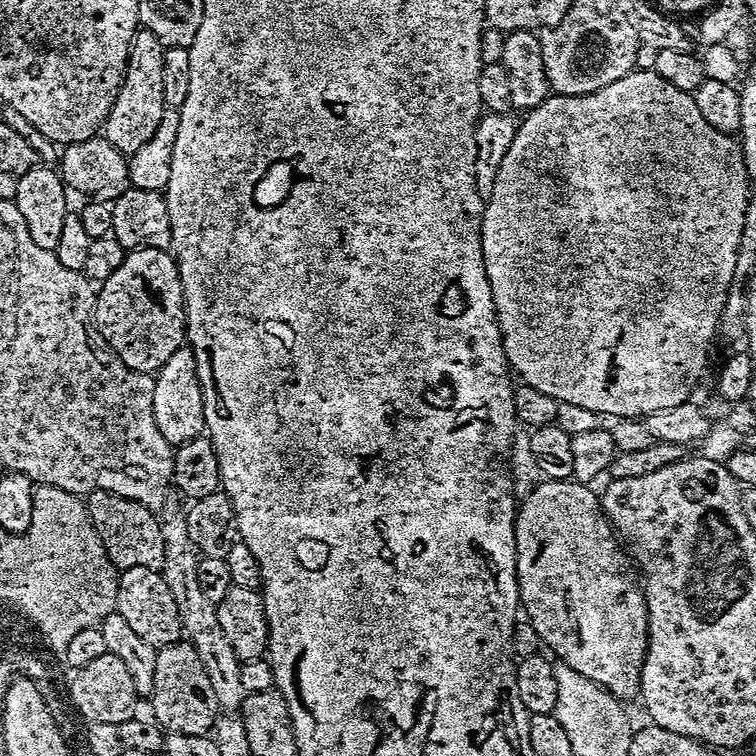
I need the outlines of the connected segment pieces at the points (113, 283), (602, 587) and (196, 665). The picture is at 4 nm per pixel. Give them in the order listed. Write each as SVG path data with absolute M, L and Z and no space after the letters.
M163 248L131 249L122 266L99 285L94 315L102 338L130 370L154 374L174 350L186 344L184 295L176 257Z
M544 478L534 491L519 501L516 510L516 581L520 608L534 630L538 630L541 645L559 663L570 666L570 670L576 670L582 678L605 688L617 700L628 702L640 691L640 675L648 649L648 607L637 577L628 573L629 561L604 514L601 497L597 493L595 496L592 490L589 485L571 478Z
M177 642L157 651L154 690L150 703L153 712L151 715L157 724L168 732L207 736L215 729L218 709L214 698L214 686L210 686L210 678L206 678L206 670L192 644Z

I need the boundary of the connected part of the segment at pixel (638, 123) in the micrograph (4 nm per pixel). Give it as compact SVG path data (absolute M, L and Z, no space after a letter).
M634 70L626 78L618 78L618 82L602 86L602 90L590 94L550 94L538 107L531 109L525 115L528 117L519 121L512 148L506 150L504 164L498 166L498 178L494 180L496 188L490 190L490 198L484 202L485 214L480 231L484 265L488 268L486 276L509 369L523 383L534 386L534 390L542 390L542 394L550 394L550 398L562 403L584 406L604 418L630 415L645 418L652 412L670 410L690 400L692 387L700 380L696 372L707 366L708 347L718 336L722 306L734 280L744 213L750 207L747 182L736 180L735 174L728 172L728 160L732 164L744 161L739 143L732 142L728 152L720 148L716 140L722 133L714 130L714 126L698 114L692 93L670 86L670 82L658 78L656 72L640 71Z

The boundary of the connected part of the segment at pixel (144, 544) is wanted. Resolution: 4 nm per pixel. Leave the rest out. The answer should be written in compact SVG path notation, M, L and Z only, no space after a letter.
M99 490L88 493L86 503L90 522L98 538L102 538L102 546L116 569L123 570L136 566L157 570L162 568L164 539L157 513L136 500Z

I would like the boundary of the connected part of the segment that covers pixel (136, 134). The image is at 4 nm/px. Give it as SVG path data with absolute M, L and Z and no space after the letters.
M137 27L128 51L120 89L102 129L104 139L109 140L122 153L130 154L139 150L148 139L154 138L154 130L158 130L158 122L162 122L165 109L162 84L164 50L164 44L158 42L158 38L154 38L148 28Z

